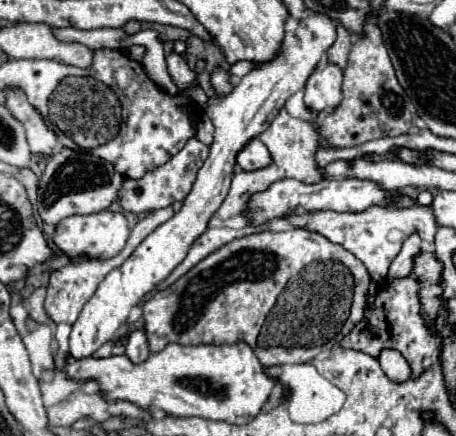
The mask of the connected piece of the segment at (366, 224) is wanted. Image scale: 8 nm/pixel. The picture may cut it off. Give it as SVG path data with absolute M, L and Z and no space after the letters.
M413 206L413 208L367 208L367 212L291 212L285 216L289 224L295 228L305 228L309 232L319 232L333 244L341 244L345 250L349 250L355 258L363 262L373 282L381 282L387 276L387 270L395 256L399 254L403 242L411 232L419 232L421 240L433 244L435 232L439 224L435 224L435 212L431 212L429 206Z

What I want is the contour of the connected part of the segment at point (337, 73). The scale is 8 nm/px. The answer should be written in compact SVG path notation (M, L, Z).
M329 62L325 68L315 70L305 86L305 104L313 112L321 112L325 108L333 108L341 102L341 80L343 70Z

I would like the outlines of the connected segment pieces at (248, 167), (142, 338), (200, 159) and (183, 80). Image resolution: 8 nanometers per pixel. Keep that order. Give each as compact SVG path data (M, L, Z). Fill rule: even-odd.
M255 138L239 152L237 164L245 172L253 172L255 168L267 168L267 164L271 164L271 154L267 152L267 146L259 138Z
M143 328L133 330L133 332L129 334L127 346L125 346L125 354L127 354L135 364L147 360L147 356L149 356L149 342L147 342L147 336L145 336L145 330L143 330Z
M191 138L183 150L179 154L175 154L167 164L147 172L143 178L139 180L131 180L131 178L125 178L123 182L123 188L119 192L119 200L121 200L121 206L129 212L135 212L135 214L141 214L141 212L151 212L151 210L157 210L157 208L167 208L167 206L173 206L173 202L179 202L183 200L193 182L195 182L195 176L197 176L197 170L203 166L205 158L209 154L209 146L199 142L197 138Z
M171 52L171 54L167 56L167 68L169 68L171 78L175 80L175 84L177 84L181 90L183 90L183 88L187 88L189 84L197 82L195 72L187 66L185 58L183 58L181 54L177 54L177 52Z

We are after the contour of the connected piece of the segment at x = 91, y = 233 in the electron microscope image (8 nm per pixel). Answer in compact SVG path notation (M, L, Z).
M103 210L97 214L87 214L87 216L69 216L63 218L57 224L57 230L53 234L53 242L57 248L67 254L71 260L81 260L81 256L89 258L111 258L117 252L123 250L125 242L129 238L129 222L121 212L111 212Z

